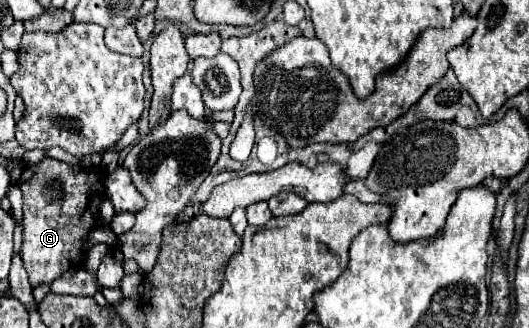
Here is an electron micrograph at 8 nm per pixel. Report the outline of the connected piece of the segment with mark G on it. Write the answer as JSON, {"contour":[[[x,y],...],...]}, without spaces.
{"contour":[[[41,159],[35,165],[25,165],[19,189],[23,193],[23,247],[21,261],[29,273],[31,285],[53,283],[61,273],[81,263],[87,235],[101,223],[99,209],[105,195],[107,171],[99,167],[83,167],[79,173],[59,159]]]}

